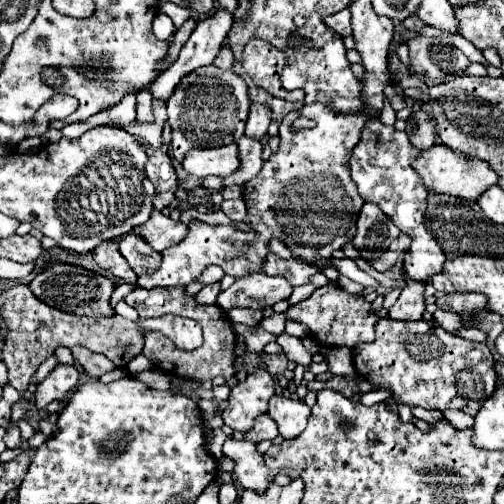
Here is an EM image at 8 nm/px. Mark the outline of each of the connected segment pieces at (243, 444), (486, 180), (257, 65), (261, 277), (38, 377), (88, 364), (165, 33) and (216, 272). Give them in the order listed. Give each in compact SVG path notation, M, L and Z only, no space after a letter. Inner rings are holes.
M228 437L224 441L224 455L236 463L234 477L238 481L238 485L244 489L264 493L276 477L276 471L272 471L264 465L264 459L256 451L256 445L246 439L236 441L236 439Z
M432 145L430 149L424 149L418 153L418 159L414 165L414 171L420 175L424 187L432 193L446 193L452 197L476 201L484 189L494 185L498 181L498 175L482 161L466 161L462 155L454 153L446 145Z
M252 39L244 49L244 71L258 87L268 89L274 97L286 101L304 101L304 89L291 92L280 87L280 71L284 69L284 53L262 39Z
M254 273L242 279L236 279L232 287L218 295L218 307L230 311L234 307L266 309L278 301L288 299L292 285L284 277L270 277L266 273Z
M50 355L40 367L38 367L38 371L32 375L32 383L42 383L50 373L52 373L52 369L58 365L58 359L56 359L56 355Z
M72 347L70 351L72 351L74 361L84 369L84 373L94 377L94 379L98 379L102 373L108 373L108 371L114 369L114 365L110 363L108 357L92 353L86 347Z
M160 13L156 19L154 19L154 27L152 27L154 35L160 40L167 40L174 32L174 24L168 15ZM168 25L170 25L170 31L168 31Z
M211 265L208 266L195 281L206 286L215 282L218 283L222 277L224 277L224 271L216 265ZM204 279L206 279L206 281L204 281Z

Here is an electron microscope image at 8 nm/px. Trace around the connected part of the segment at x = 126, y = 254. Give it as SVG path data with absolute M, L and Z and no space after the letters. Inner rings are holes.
M124 235L124 239L118 245L122 257L128 261L128 265L132 267L132 271L136 275L144 275L144 273L152 273L160 267L160 253L154 251L148 243L144 243L140 237L136 235Z

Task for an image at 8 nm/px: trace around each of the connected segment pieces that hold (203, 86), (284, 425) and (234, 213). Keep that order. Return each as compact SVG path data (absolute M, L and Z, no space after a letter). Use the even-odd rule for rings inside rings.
M214 65L200 67L184 77L168 101L168 123L172 127L172 151L178 163L192 149L212 149L230 145L244 135L250 99L248 87L232 69L224 71Z
M274 395L270 399L268 415L276 421L278 431L284 439L294 439L306 429L310 407L304 401L292 401L284 395Z
M230 199L230 201L224 201L220 205L220 209L232 219L232 221L240 221L246 217L246 207L244 207L244 201L242 199Z

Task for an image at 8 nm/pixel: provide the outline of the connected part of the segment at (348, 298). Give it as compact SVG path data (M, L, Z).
M328 283L316 289L308 299L290 307L290 315L296 315L296 321L304 323L310 329L310 335L324 347L350 347L354 349L358 343L372 343L374 341L374 325L388 317L388 309L374 311L368 301L360 295L350 295L344 289Z

